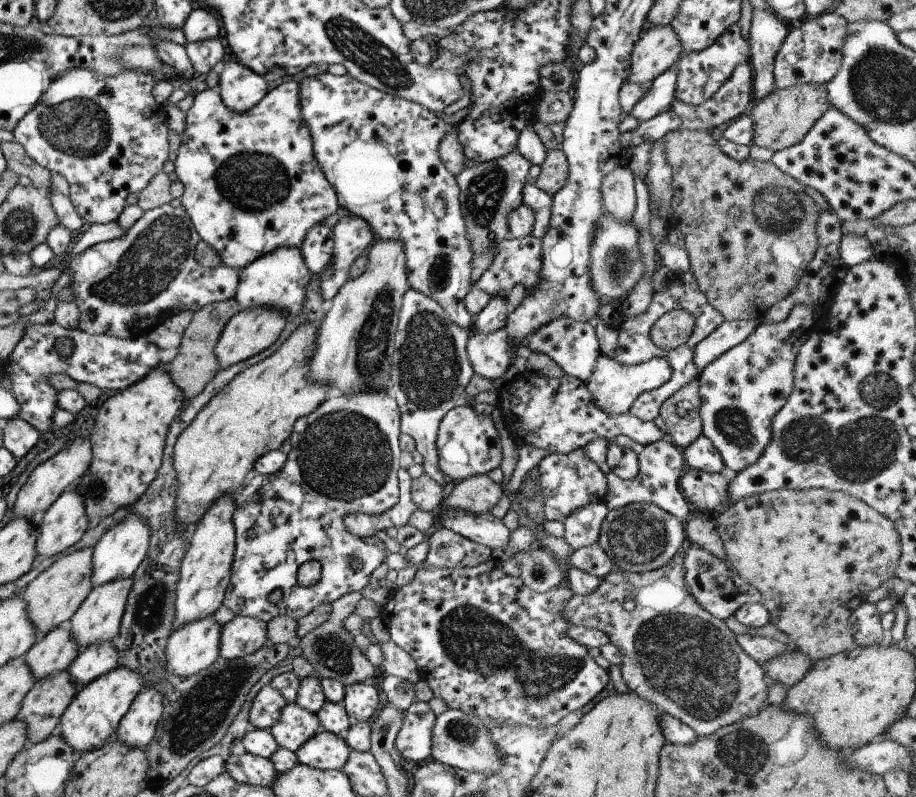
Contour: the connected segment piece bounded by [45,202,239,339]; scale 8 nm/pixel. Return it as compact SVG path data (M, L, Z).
M176 202L167 203L152 208L151 210L143 211L141 216L133 223L131 227L126 230L125 234L123 234L121 238L115 238L115 240L109 240L105 242L98 242L97 244L91 246L91 248L83 250L81 254L69 255L67 252L65 252L65 250L67 250L67 246L69 246L69 230L67 230L67 228L63 228L60 223L55 224L55 226L53 226L53 228L47 232L47 238L45 238L47 246L49 246L51 252L53 252L55 256L55 261L60 261L63 262L63 264L67 264L67 266L63 268L63 271L69 272L69 276L71 276L71 282L69 285L71 286L71 290L73 290L73 301L77 305L79 311L79 318L77 323L78 329L89 334L104 333L111 337L122 339L144 336L148 331L151 331L153 328L155 328L159 322L163 323L169 317L169 312L173 312L173 310L190 310L193 313L196 310L199 310L199 308L203 308L203 306L207 304L234 298L239 270L223 265L217 266L217 268L205 268L204 266L199 266L199 263L193 258L195 244L197 244L199 241L200 238L195 232L195 228L193 228L188 214L185 214L185 210L183 210L179 203Z

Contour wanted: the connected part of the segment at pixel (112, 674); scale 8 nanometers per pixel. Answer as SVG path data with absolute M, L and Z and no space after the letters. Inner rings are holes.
M115 666L107 674L101 674L80 687L61 715L56 732L78 754L103 746L103 742L113 736L118 722L127 712L135 695L143 688L141 674L123 666Z

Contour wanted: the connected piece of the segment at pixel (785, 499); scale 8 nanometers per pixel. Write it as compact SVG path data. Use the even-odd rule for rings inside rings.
M809 488L809 490L789 490L779 489L765 491L748 495L732 504L725 505L725 510L714 515L715 532L723 545L726 562L738 575L750 585L753 585L763 598L762 605L769 613L769 623L773 624L777 630L785 634L793 649L801 652L803 656L810 658L811 662L823 658L831 658L837 653L845 650L853 650L851 630L848 629L847 619L849 613L854 611L861 603L865 603L867 593L875 588L879 588L883 582L894 576L895 566L899 560L899 537L897 531L890 520L887 520L882 514L867 506L862 500L849 496L839 491L829 491L824 488Z

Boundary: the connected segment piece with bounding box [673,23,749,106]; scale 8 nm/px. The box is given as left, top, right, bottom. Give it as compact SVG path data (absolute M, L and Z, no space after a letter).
M737 23L731 24L719 38L716 38L715 42L711 42L711 46L699 52L683 53L676 60L677 78L675 78L675 90L673 90L674 98L692 106L705 102L729 78L735 66L748 62L748 56L748 40L741 35Z

